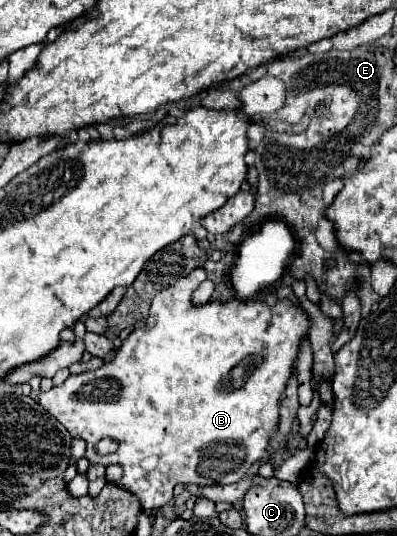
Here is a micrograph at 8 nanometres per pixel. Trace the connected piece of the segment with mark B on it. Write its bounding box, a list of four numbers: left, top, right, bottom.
[39,268,311,510]

